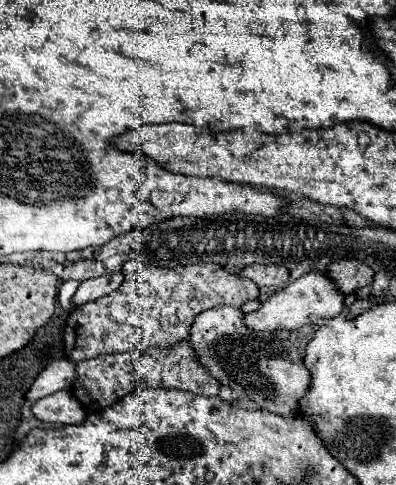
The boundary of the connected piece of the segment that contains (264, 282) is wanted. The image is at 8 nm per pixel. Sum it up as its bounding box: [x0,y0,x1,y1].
[242,264,288,288]

